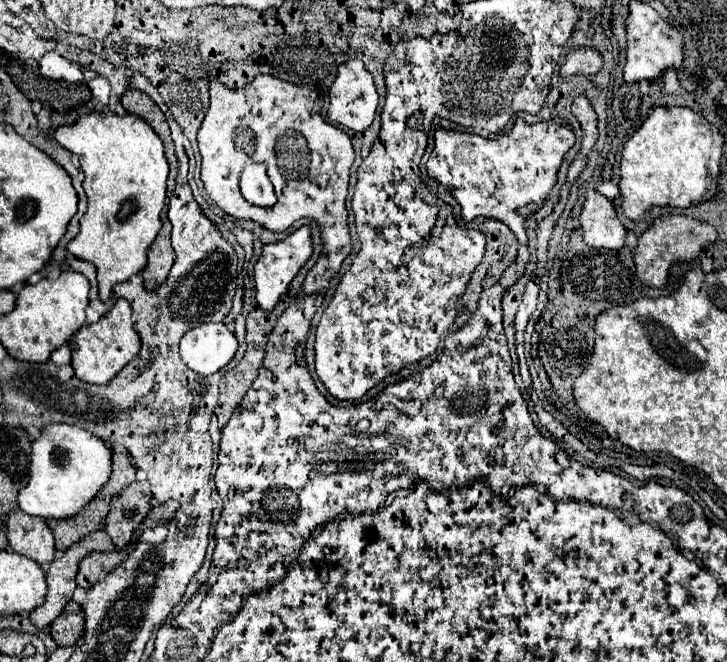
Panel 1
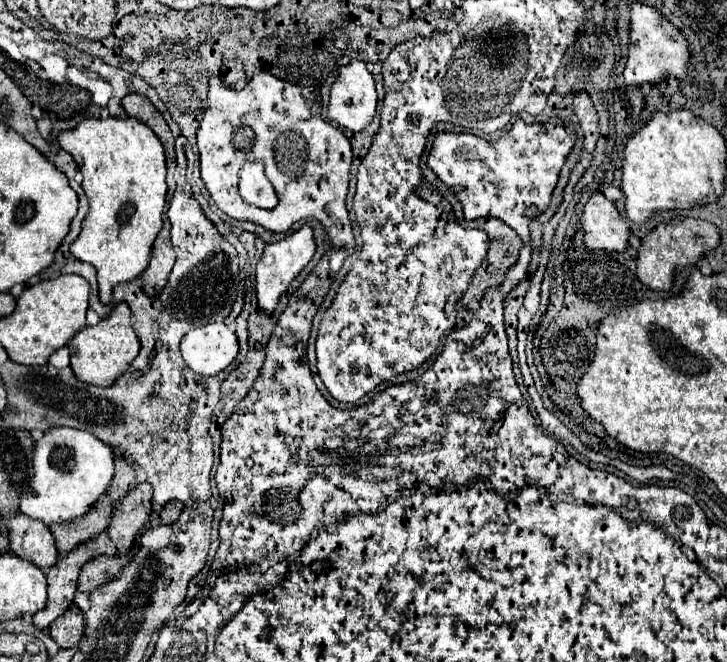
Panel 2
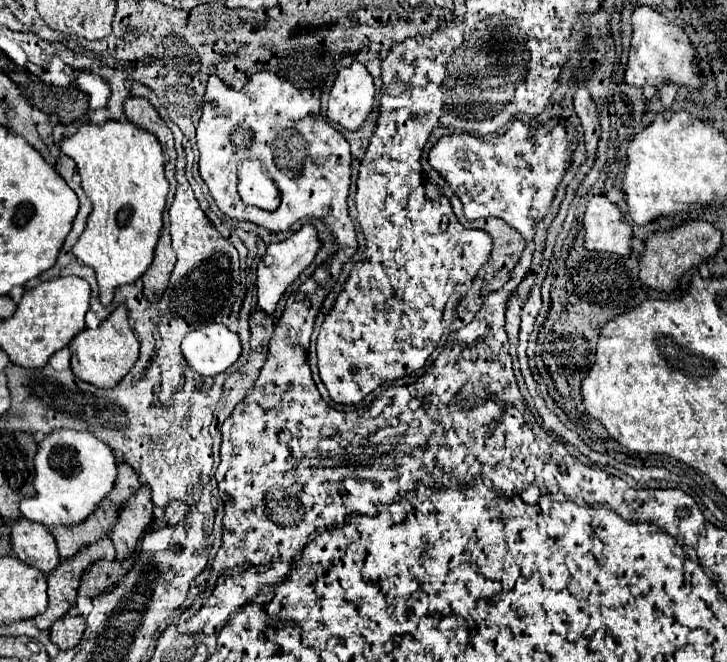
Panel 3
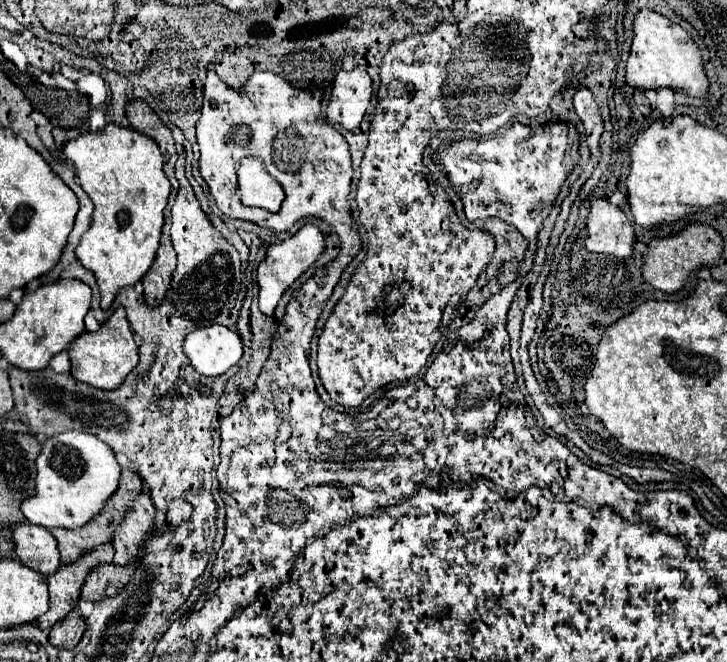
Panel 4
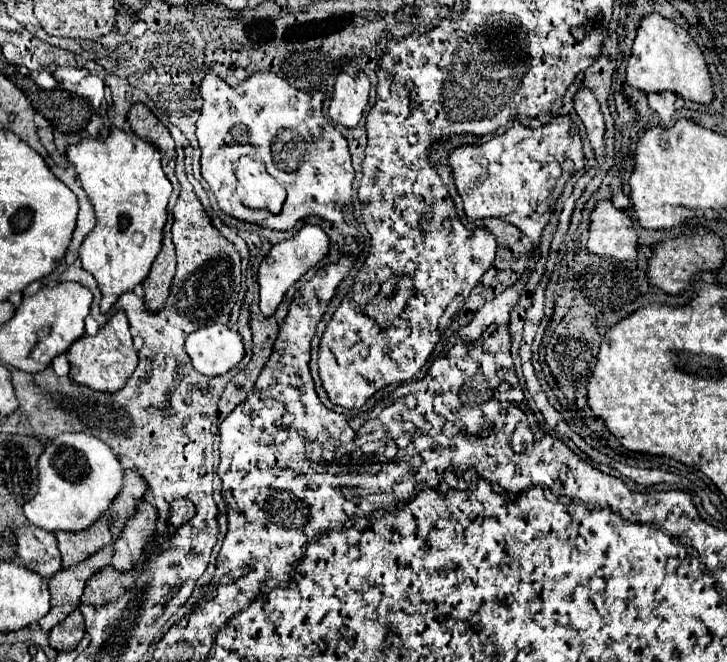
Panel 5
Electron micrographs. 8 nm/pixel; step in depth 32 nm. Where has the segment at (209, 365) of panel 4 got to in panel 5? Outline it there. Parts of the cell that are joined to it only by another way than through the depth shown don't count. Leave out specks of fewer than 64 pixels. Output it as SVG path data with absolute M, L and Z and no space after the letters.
M212 324L198 328L186 338L186 354L200 374L220 376L242 360L244 346L238 332Z

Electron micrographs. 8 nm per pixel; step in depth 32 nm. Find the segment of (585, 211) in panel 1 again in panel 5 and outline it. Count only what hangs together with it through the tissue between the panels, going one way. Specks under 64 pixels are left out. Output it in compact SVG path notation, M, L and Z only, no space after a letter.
M610 200L596 202L590 214L590 238L586 248L616 260L636 260L638 234L630 216L612 206Z

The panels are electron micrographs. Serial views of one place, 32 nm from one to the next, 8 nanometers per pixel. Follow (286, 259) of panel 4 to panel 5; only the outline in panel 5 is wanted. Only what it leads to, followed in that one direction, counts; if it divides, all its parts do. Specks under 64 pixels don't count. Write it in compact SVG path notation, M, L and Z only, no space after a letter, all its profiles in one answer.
M304 224L302 230L296 234L296 238L288 238L280 244L274 244L266 258L262 260L258 268L258 284L260 284L260 310L264 316L272 316L286 294L286 290L300 278L304 276L312 266L316 266L328 252L328 236L322 228Z

